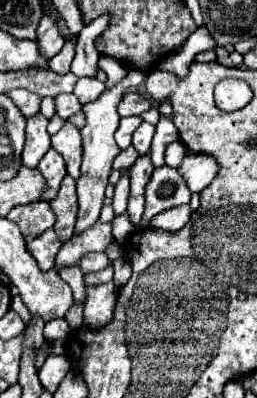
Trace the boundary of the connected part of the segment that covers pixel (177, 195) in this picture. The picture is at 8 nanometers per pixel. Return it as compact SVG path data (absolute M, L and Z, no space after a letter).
M168 165L154 169L146 185L146 211L138 229L146 229L156 213L190 203L190 195L192 193L186 185L186 179L178 173L178 169Z

